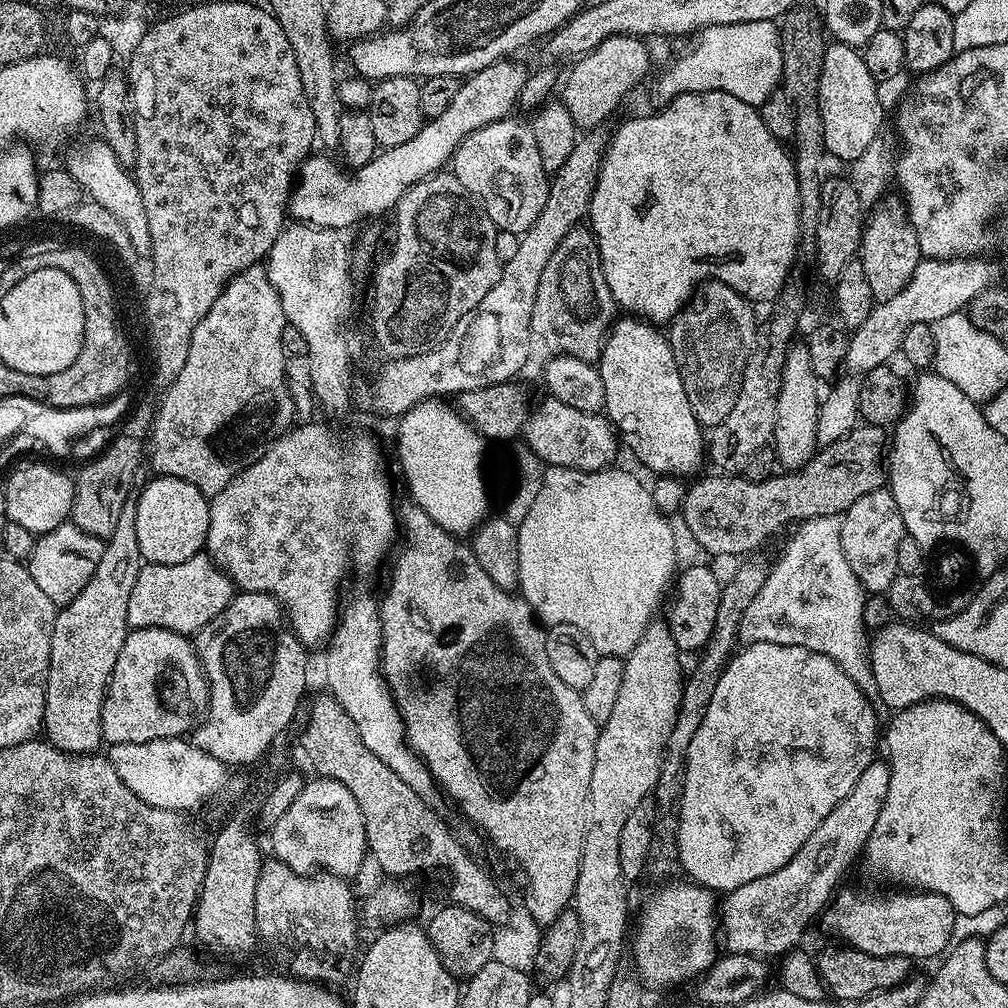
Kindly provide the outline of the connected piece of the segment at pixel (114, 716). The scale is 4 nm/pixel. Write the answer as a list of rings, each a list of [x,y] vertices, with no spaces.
[[[134,628],[129,631],[126,642],[118,654],[118,662],[114,662],[114,670],[108,678],[108,689],[102,702],[102,734],[109,745],[122,742],[150,742],[151,740],[169,740],[175,736],[184,738],[195,729],[196,725],[204,719],[208,710],[208,679],[200,665],[200,659],[196,656],[193,641],[185,633],[171,632],[165,628]]]

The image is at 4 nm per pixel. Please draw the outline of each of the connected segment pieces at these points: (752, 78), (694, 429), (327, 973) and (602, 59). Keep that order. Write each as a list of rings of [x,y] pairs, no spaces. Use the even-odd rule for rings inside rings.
[[[772,20],[762,22],[732,23],[730,26],[714,24],[705,28],[699,36],[694,49],[680,57],[658,80],[650,92],[651,107],[661,109],[669,104],[674,97],[684,93],[724,92],[734,95],[739,101],[746,102],[755,108],[771,96],[774,88],[779,87],[783,79],[784,53],[782,45],[782,32],[779,25]]]
[[[631,314],[623,318],[613,323],[600,351],[603,411],[616,429],[619,443],[625,444],[652,474],[695,477],[700,463],[706,460],[706,432],[690,406],[690,398],[686,398],[672,344],[657,325]]]
[[[275,858],[261,863],[258,890],[254,890],[256,931],[263,943],[265,940],[273,944],[277,958],[288,967],[285,968],[287,975],[298,980],[321,982],[336,980],[348,967],[353,967],[357,955],[358,910],[352,906],[351,890],[343,884],[339,877],[331,874],[315,878],[299,876]]]
[[[611,36],[573,63],[576,65],[564,80],[562,102],[570,110],[577,129],[599,129],[603,125],[600,123],[647,78],[652,56],[644,44],[647,43],[638,36]]]

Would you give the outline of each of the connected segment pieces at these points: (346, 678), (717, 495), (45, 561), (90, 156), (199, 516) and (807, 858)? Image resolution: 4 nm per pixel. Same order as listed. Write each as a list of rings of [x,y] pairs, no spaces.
[[[356,592],[348,601],[343,601],[338,612],[336,626],[327,641],[328,653],[324,656],[324,680],[328,683],[327,691],[350,714],[354,726],[358,726],[358,734],[362,734],[362,742],[367,748],[410,790],[418,795],[431,797],[434,781],[428,773],[423,760],[408,747],[408,737],[404,735],[404,719],[396,709],[396,703],[384,674],[380,671],[380,651],[382,650],[382,626],[380,622],[380,606],[377,597],[368,592]]]
[[[861,423],[850,434],[823,445],[810,463],[799,470],[784,470],[773,474],[765,481],[752,481],[736,474],[712,474],[705,480],[697,479],[697,484],[689,483],[684,493],[682,517],[688,532],[712,556],[740,556],[743,552],[752,554],[759,544],[764,543],[783,524],[795,525],[815,516],[840,516],[862,494],[878,490],[886,484],[886,449],[890,440],[885,429],[878,425]]]
[[[65,522],[54,530],[44,532],[36,537],[34,550],[28,555],[26,561],[31,578],[57,606],[74,602],[78,594],[82,594],[86,582],[94,575],[94,570],[102,558],[104,540],[94,534],[86,534],[86,530],[78,530],[71,522]]]
[[[96,138],[89,148],[74,149],[68,156],[66,167],[90,200],[104,207],[122,224],[122,228],[129,236],[129,242],[132,243],[132,250],[136,251],[140,258],[147,257],[152,251],[152,243],[146,206],[142,204],[142,194],[138,190],[133,173],[123,168],[118,158],[114,158],[114,150],[110,150],[110,146],[106,146],[103,139]]]
[[[156,476],[135,497],[136,525],[138,526],[138,550],[141,561],[149,564],[177,564],[186,558],[201,555],[208,542],[210,526],[209,497],[182,482],[182,478]]]
[[[876,758],[854,782],[854,790],[822,818],[822,826],[806,838],[794,858],[782,866],[782,870],[774,870],[774,874],[766,874],[766,878],[754,878],[754,882],[746,882],[746,886],[738,886],[734,891],[727,893],[723,897],[718,908],[718,932],[722,937],[729,953],[750,954],[761,958],[779,957],[781,954],[791,952],[797,947],[796,944],[804,936],[804,931],[823,913],[826,905],[831,901],[837,891],[840,879],[844,876],[844,871],[851,864],[856,854],[865,849],[870,830],[874,830],[874,822],[878,822],[878,814],[882,814],[882,806],[886,802],[886,794],[890,790],[890,770],[883,759]]]

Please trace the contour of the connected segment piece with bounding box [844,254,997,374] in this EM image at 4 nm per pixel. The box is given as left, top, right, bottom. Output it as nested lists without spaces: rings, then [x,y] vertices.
[[[980,254],[955,260],[921,259],[910,282],[906,282],[906,286],[894,294],[894,298],[877,303],[870,318],[866,318],[866,322],[851,333],[844,368],[852,374],[865,374],[876,366],[887,365],[892,360],[891,356],[899,353],[902,338],[910,326],[933,325],[937,320],[967,309],[978,294],[997,283],[995,266],[984,259],[988,258]]]

